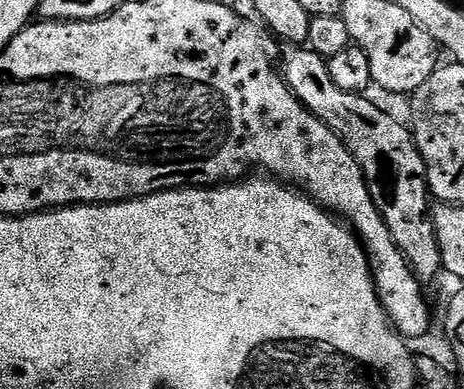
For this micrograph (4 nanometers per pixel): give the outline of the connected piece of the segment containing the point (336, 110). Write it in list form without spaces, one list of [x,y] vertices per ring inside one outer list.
[[[287,45],[285,49],[280,54],[280,73],[285,78],[286,85],[301,100],[304,108],[308,108],[308,112],[312,112],[320,121],[328,124],[328,128],[332,128],[336,136],[340,136],[348,152],[358,161],[362,174],[366,177],[366,187],[370,189],[374,207],[381,212],[382,219],[388,224],[388,232],[392,232],[392,240],[396,240],[403,256],[410,261],[414,273],[422,280],[439,273],[442,270],[442,257],[432,217],[432,195],[430,185],[426,183],[424,156],[416,144],[411,127],[405,121],[402,123],[400,119],[393,118],[388,111],[381,110],[365,93],[341,91],[329,75],[327,59],[320,57],[314,50],[292,45]]]

